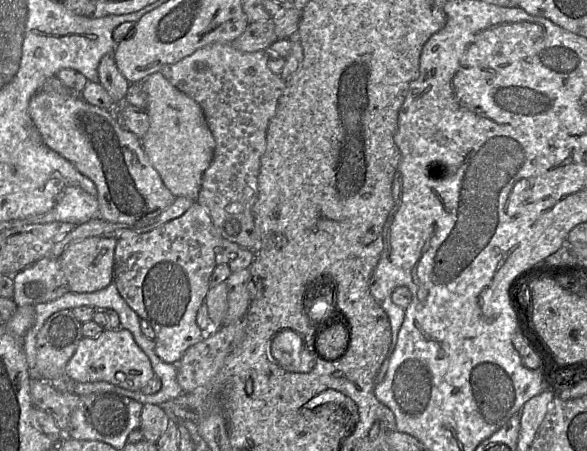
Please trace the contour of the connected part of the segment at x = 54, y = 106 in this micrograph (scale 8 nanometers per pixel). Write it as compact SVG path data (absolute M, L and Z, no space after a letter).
M38 91L30 99L28 112L43 143L95 184L100 218L111 223L134 226L139 221L155 218L175 201L176 197L150 163L139 137L119 125L111 110L89 104L75 94L66 96Z

